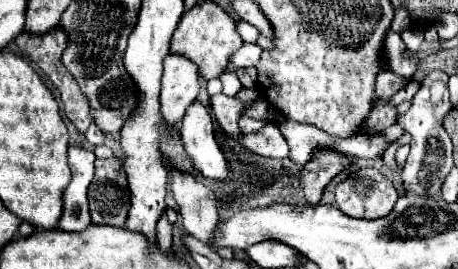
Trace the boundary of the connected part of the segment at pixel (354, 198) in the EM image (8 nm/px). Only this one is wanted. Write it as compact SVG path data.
M365 168L351 174L335 190L337 208L351 218L377 220L387 216L399 194L393 182L375 168Z

